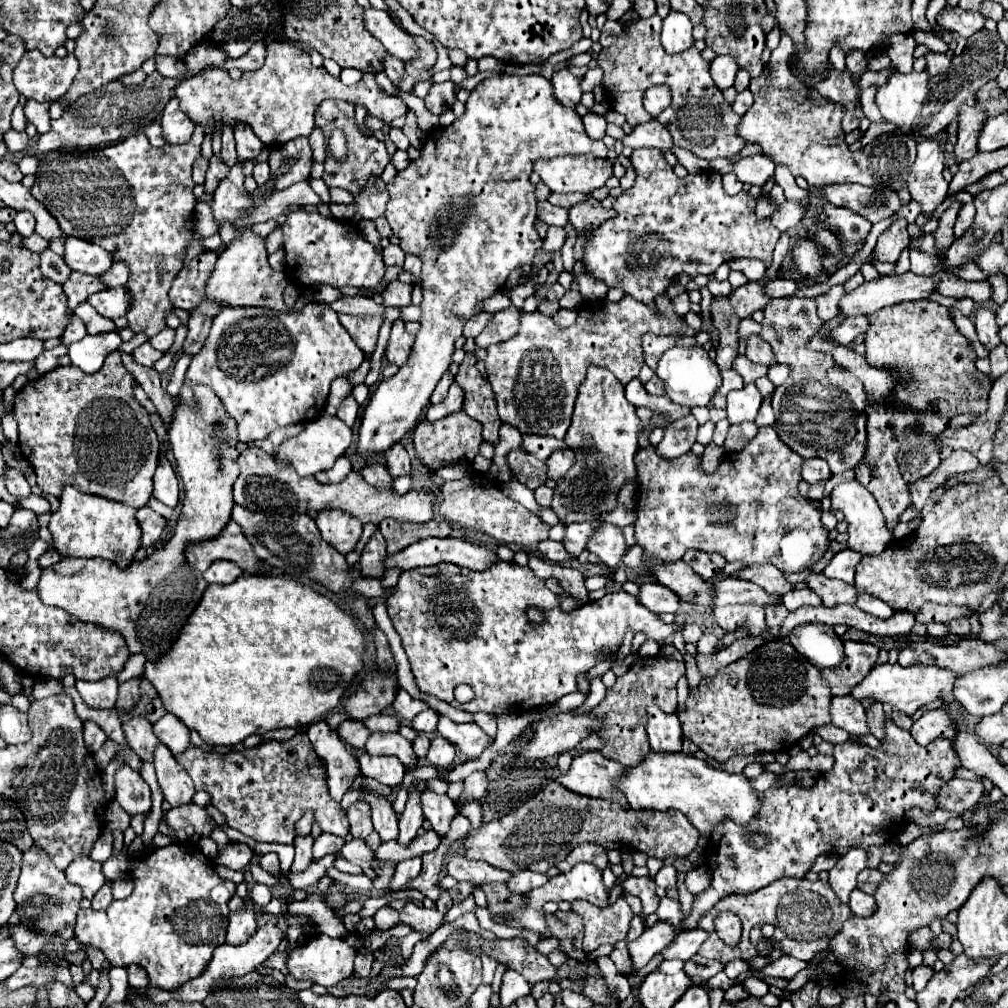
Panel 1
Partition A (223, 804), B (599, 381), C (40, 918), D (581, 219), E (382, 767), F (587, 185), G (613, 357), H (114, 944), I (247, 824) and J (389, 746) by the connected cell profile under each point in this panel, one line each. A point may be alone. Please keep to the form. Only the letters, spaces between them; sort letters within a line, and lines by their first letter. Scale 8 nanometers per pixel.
A I
B
C
D
E
F
G
H
J

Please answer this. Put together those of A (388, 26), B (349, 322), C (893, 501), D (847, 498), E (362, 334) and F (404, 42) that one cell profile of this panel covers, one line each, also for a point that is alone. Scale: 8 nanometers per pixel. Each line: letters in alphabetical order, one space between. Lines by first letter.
A F
B E
C
D

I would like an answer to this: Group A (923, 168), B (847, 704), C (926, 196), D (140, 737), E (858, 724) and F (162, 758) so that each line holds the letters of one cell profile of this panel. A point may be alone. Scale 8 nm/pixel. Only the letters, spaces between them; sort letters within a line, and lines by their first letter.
A C
B E
D
F

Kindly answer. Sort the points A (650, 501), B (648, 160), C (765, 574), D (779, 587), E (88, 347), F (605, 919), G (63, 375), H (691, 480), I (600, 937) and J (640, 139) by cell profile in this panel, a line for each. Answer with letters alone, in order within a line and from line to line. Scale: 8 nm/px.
A H
B
C D
E
F I
G
J

